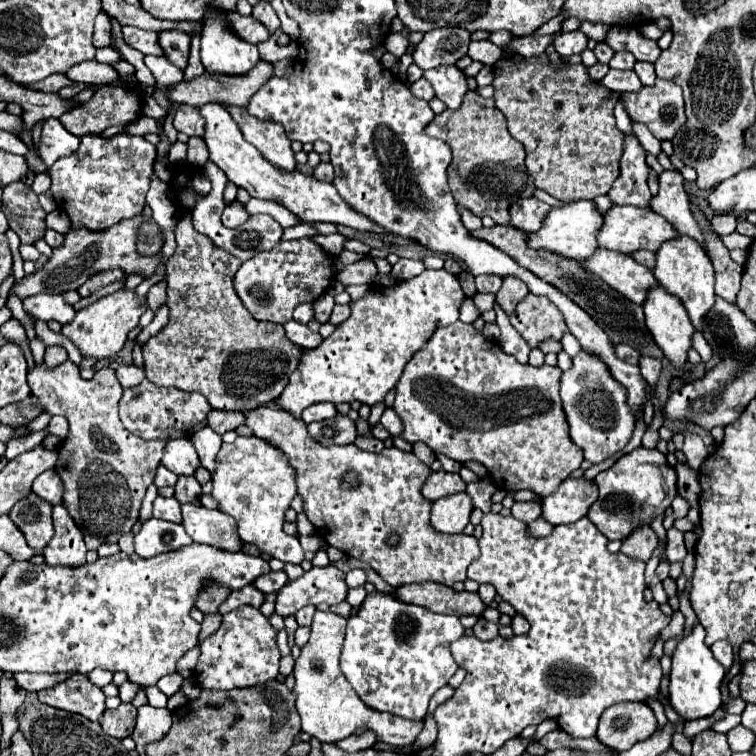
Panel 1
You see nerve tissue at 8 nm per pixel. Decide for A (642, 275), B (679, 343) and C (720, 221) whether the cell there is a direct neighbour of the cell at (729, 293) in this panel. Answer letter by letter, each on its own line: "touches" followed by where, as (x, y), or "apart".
A: apart
B: apart
C: touches (714, 229)

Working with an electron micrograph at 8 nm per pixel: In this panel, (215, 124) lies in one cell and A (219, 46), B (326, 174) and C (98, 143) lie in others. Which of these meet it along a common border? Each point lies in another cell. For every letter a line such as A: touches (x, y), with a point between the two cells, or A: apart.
A: apart
B: touches (320, 179)
C: apart

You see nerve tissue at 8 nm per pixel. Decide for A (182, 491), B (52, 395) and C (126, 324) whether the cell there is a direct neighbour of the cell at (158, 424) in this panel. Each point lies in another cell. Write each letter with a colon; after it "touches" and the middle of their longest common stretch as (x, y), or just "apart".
A: apart
B: touches (128, 429)
C: apart

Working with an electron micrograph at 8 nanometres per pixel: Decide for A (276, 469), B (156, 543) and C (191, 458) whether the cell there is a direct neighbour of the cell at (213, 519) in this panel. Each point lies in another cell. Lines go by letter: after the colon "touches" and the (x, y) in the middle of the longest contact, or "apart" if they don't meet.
A: touches (235, 523)
B: touches (187, 531)
C: apart

